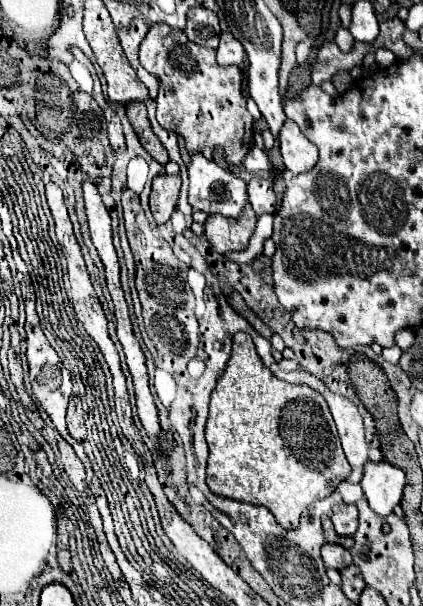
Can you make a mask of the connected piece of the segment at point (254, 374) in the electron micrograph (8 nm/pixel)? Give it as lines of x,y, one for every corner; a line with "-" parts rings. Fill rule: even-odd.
237,332
233,336
231,358
211,394
205,436
209,444
209,490
217,496
269,508
285,530
295,530
301,514
313,502
331,496
339,482
347,480
351,474
351,466
341,448
341,440
325,398
309,386
291,386
275,378
261,362
251,336
245,332

